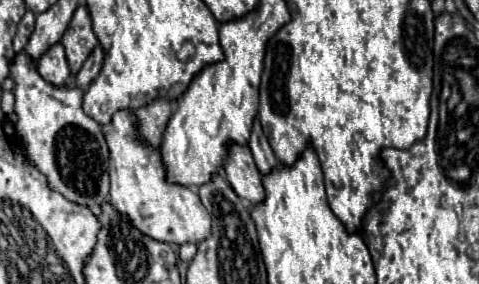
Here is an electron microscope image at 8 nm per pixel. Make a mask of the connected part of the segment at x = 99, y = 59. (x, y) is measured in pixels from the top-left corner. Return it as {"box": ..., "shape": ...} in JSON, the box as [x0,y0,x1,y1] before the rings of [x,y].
{"box":[75,45,103,89],"shape":[[[97,45],[95,51],[89,55],[89,59],[83,63],[81,71],[75,75],[75,87],[87,89],[89,83],[97,77],[101,65],[103,65],[103,49],[101,49],[101,45]]]}

